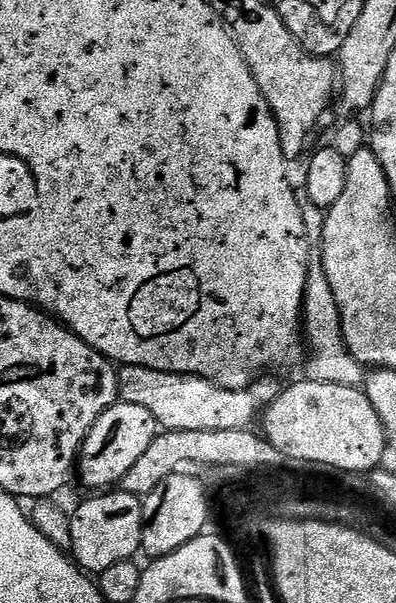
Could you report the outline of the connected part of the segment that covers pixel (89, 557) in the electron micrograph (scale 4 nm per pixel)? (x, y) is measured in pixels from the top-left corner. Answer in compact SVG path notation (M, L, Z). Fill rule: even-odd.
M110 489L105 493L91 495L94 496L84 500L70 515L72 541L68 551L83 572L97 573L112 565L120 565L120 561L125 559L134 559L142 551L142 499L121 489Z

